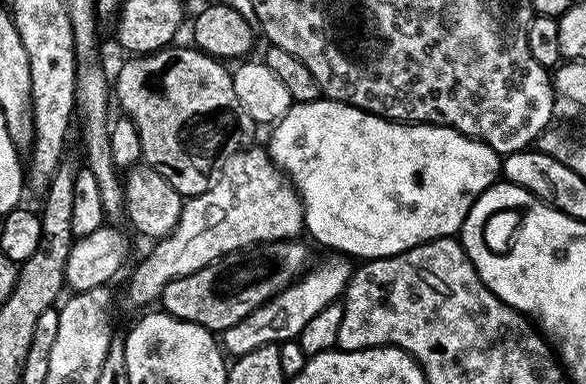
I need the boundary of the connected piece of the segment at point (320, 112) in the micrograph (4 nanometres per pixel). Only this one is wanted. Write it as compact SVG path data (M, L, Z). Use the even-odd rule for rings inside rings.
M317 99L314 101L297 101L291 107L290 111L286 111L286 115L282 115L282 119L275 122L271 126L270 132L272 134L268 137L268 142L266 142L266 148L269 157L272 158L273 163L276 165L277 169L283 171L288 180L291 181L292 186L296 188L296 193L300 197L300 201L304 205L304 228L306 230L307 236L312 236L314 240L320 245L325 245L325 250L335 251L337 253L342 253L347 255L349 258L357 259L371 259L373 257L393 257L399 253L404 253L408 249L413 249L416 245L421 245L424 241L433 241L439 237L451 237L453 235L459 234L462 223L466 219L466 215L470 211L470 207L478 199L478 195L482 195L482 191L486 191L490 186L495 185L498 178L502 173L502 157L501 154L495 153L489 145L482 143L481 141L476 141L472 137L467 137L462 135L457 131L457 129L451 129L448 125L425 125L423 123L405 123L403 121L394 121L387 117L380 117L377 113L368 113L365 109L359 109L353 105L348 105L345 101L330 101L327 99Z

